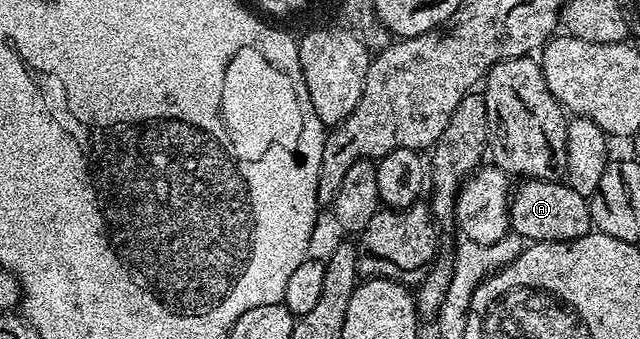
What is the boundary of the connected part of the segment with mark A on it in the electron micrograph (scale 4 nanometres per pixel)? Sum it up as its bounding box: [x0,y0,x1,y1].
[513,178,592,242]

